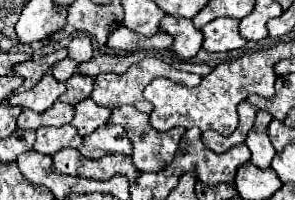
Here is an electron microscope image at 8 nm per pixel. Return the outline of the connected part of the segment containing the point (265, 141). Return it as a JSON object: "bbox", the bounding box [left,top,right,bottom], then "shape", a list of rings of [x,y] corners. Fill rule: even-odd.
{"bbox":[245,111,275,169],"shape":[[[259,111],[257,113],[257,119],[255,119],[255,125],[253,129],[249,131],[247,139],[245,139],[245,145],[249,147],[251,151],[251,163],[255,167],[261,167],[261,169],[267,169],[271,165],[271,159],[275,157],[275,149],[269,141],[269,133],[267,133],[267,125],[273,117],[267,113],[267,111]]]}

